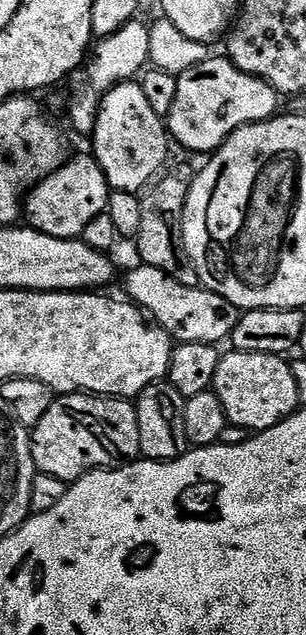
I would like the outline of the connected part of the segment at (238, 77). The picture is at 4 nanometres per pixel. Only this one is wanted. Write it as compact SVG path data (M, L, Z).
M212 57L178 76L176 101L168 116L168 131L182 147L190 151L213 153L227 137L249 123L275 118L280 96L270 84L241 71L229 58Z

